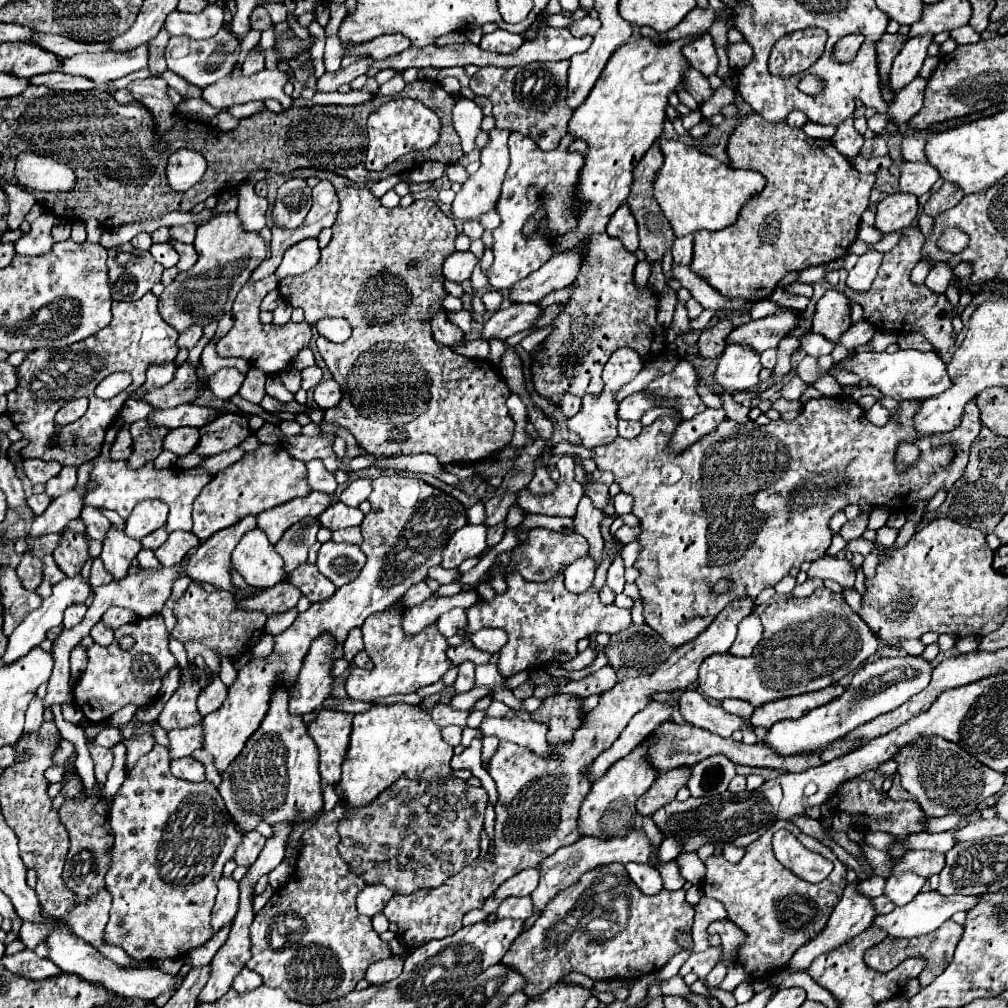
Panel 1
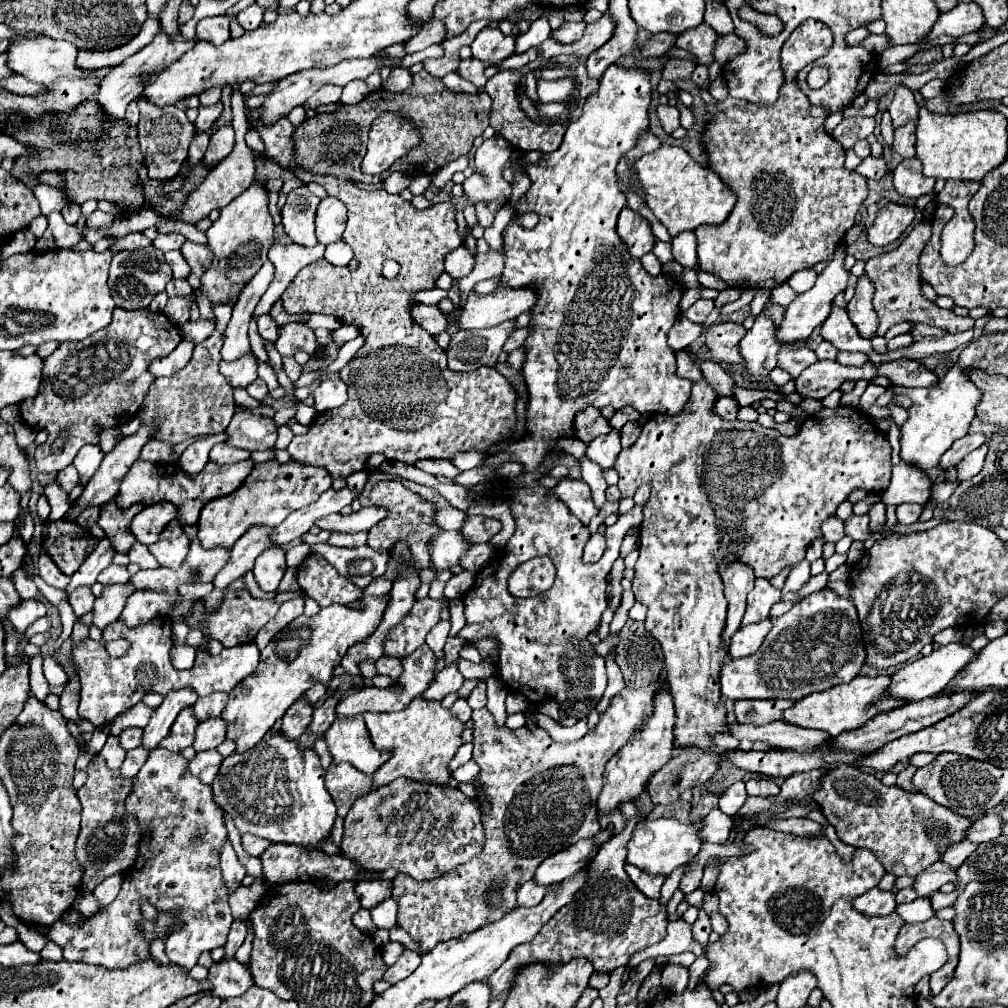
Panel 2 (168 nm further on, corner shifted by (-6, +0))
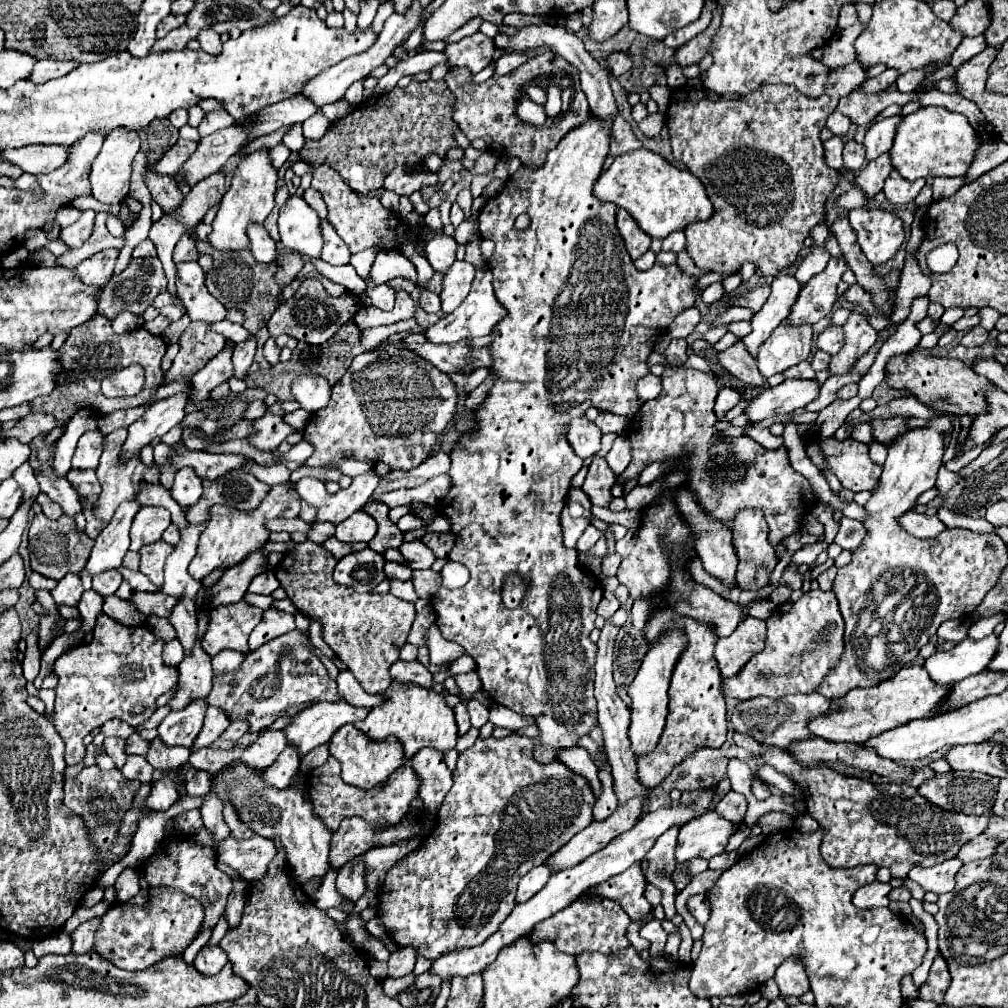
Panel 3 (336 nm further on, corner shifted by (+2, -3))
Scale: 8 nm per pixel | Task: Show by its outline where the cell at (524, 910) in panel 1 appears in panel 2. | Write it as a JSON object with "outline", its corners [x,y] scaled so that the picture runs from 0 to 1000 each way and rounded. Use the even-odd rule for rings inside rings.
{"outline":[[[529,874],[519,876],[513,884],[513,900],[531,900],[543,886],[543,880],[535,880]]]}

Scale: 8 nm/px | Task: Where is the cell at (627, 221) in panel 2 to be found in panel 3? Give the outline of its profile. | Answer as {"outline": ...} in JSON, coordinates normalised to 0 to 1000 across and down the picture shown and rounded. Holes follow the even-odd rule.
{"outline":[[[612,208],[612,226],[614,226],[614,230],[616,230],[618,238],[620,238],[622,250],[624,250],[624,254],[628,258],[636,256],[644,248],[646,234],[640,232],[620,208]]]}

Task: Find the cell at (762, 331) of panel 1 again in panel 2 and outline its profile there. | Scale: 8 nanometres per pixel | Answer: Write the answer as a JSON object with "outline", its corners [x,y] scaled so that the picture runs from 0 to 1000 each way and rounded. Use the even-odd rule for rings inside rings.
{"outline":[[[830,247],[828,253],[826,253],[826,259],[816,267],[816,271],[813,271],[809,283],[807,283],[803,289],[791,293],[791,297],[779,305],[777,318],[775,318],[775,322],[771,322],[771,326],[769,326],[769,334],[773,336],[773,340],[781,342],[781,340],[789,340],[789,338],[793,338],[793,336],[801,336],[801,334],[807,330],[807,326],[809,326],[811,322],[814,322],[814,320],[822,314],[826,297],[828,297],[828,293],[830,293],[832,289],[838,287],[840,275],[842,275],[842,271],[836,267],[836,255],[838,255],[836,247]]]}

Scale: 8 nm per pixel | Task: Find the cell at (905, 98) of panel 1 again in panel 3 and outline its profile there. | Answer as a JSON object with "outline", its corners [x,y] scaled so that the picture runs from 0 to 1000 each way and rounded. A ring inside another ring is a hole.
{"outline":[[[876,153],[876,155],[872,155],[870,159],[862,161],[862,163],[854,169],[852,175],[848,175],[848,183],[852,183],[854,188],[856,188],[862,196],[866,196],[868,192],[874,190],[876,181],[878,181],[878,177],[884,173],[884,169],[886,169],[886,165],[884,165],[884,159],[882,159],[882,153]]]}

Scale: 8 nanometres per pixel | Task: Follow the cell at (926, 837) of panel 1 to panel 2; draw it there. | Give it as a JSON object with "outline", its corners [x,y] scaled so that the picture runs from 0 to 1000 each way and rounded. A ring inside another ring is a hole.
{"outline":[[[977,807],[975,813],[969,813],[961,822],[959,822],[959,828],[957,832],[963,834],[963,836],[975,836],[975,834],[985,834],[993,828],[993,811],[991,809],[983,809],[983,807]]]}

